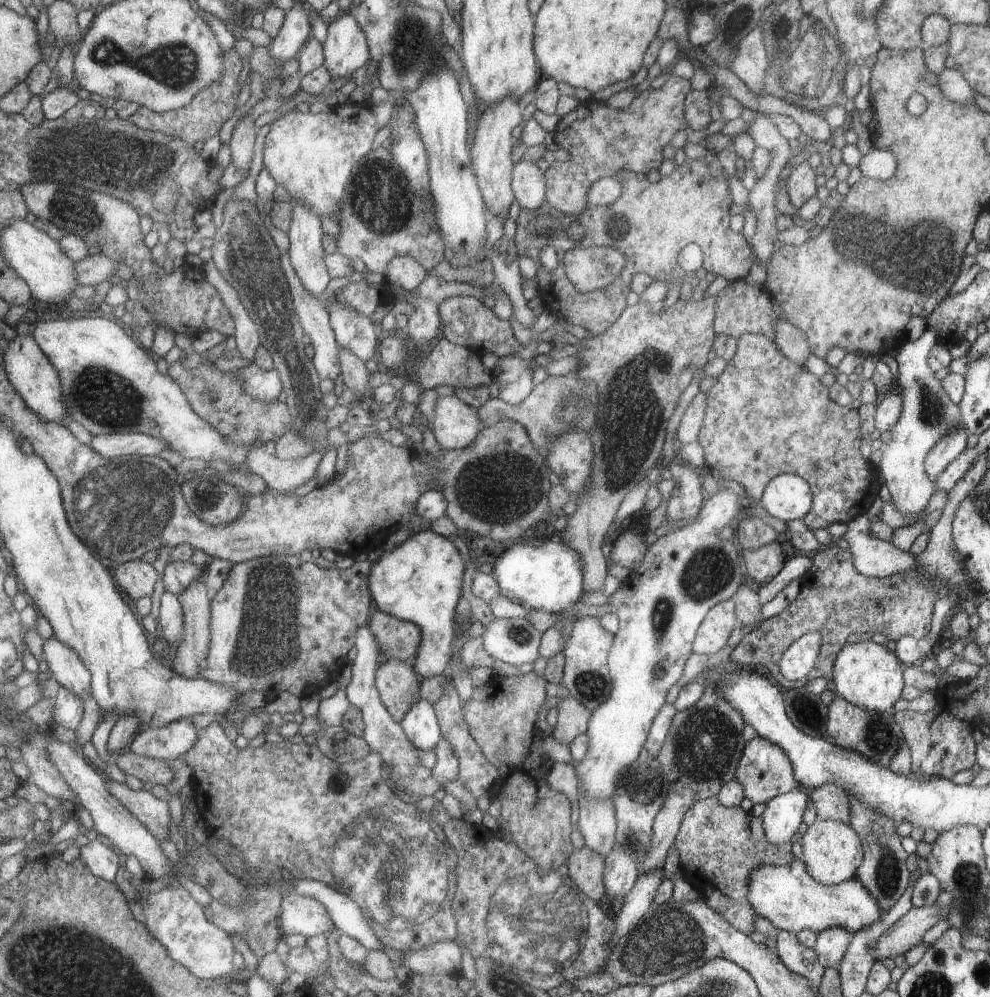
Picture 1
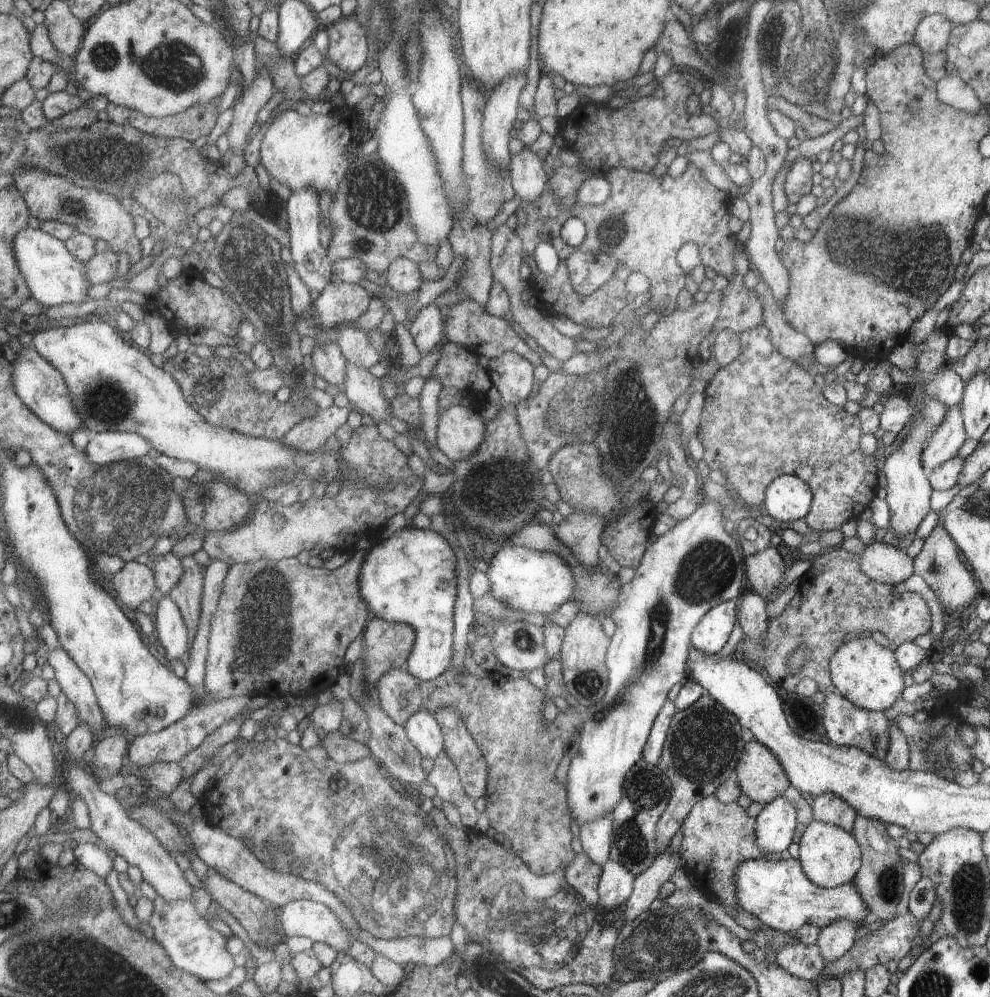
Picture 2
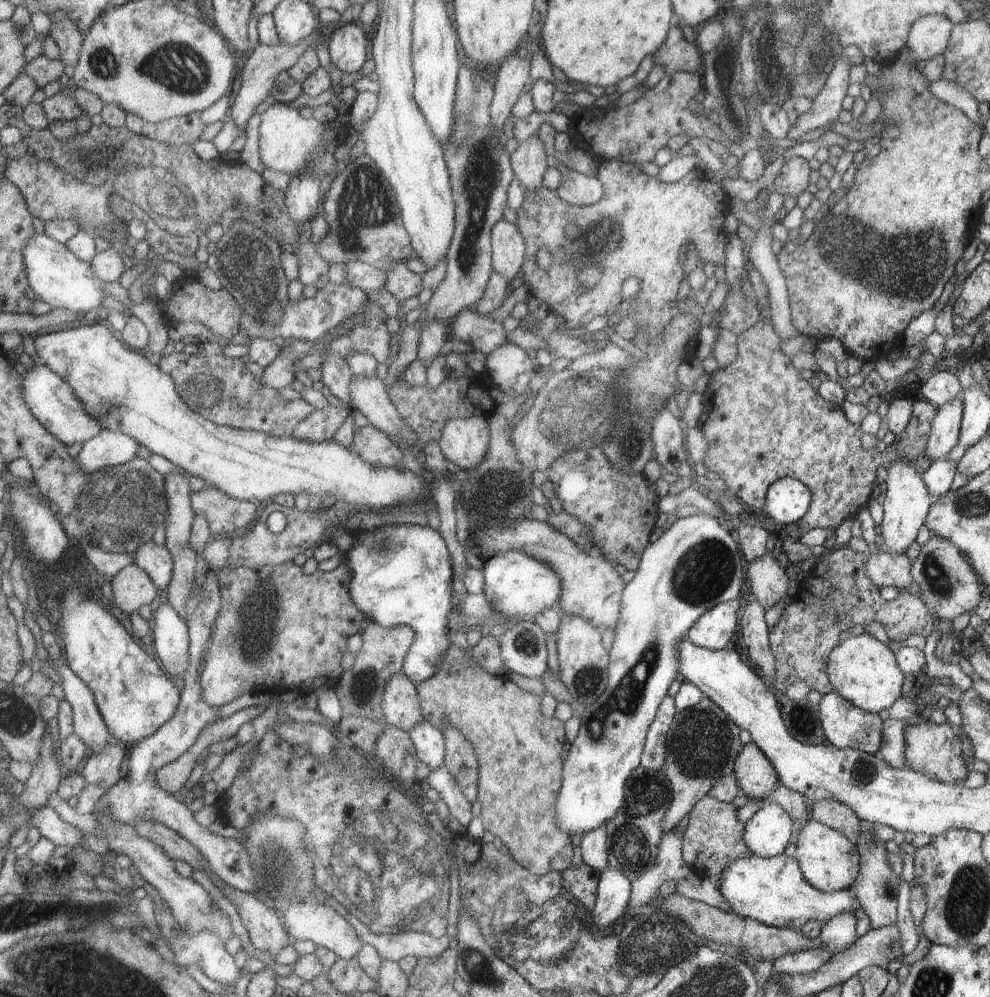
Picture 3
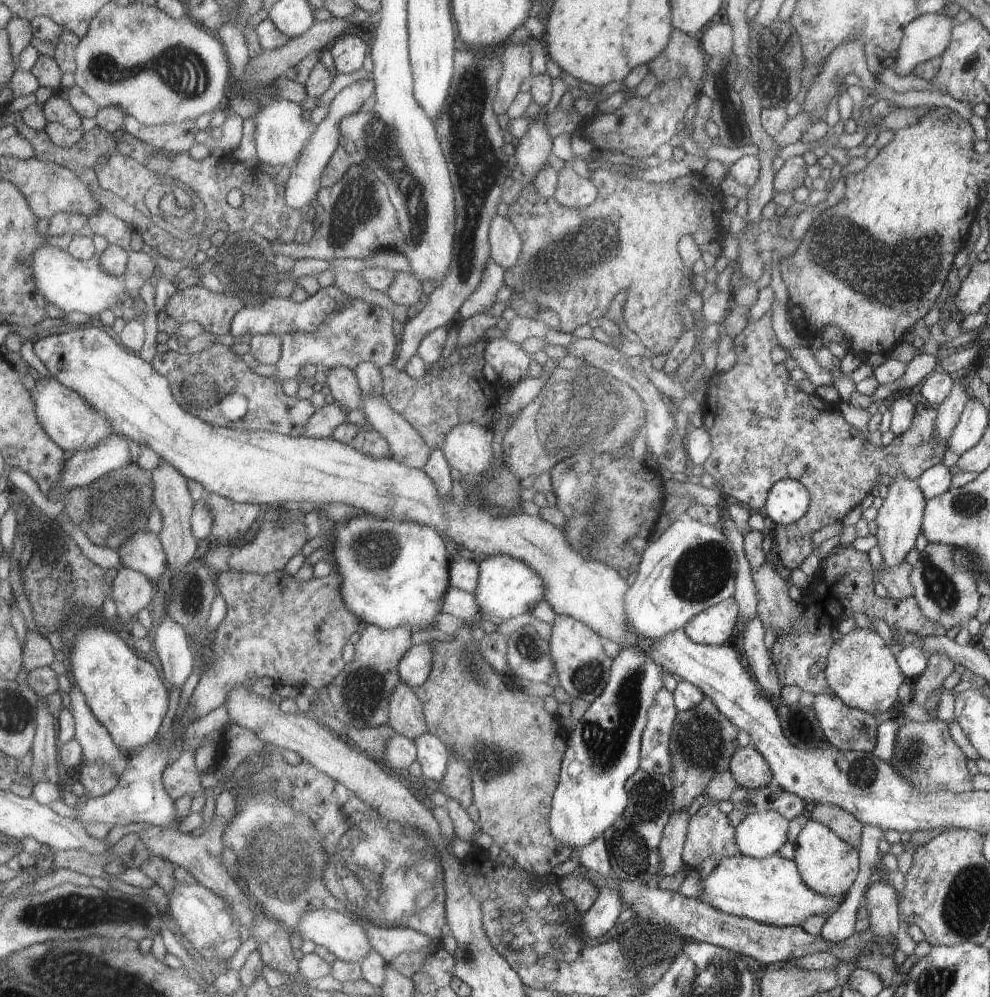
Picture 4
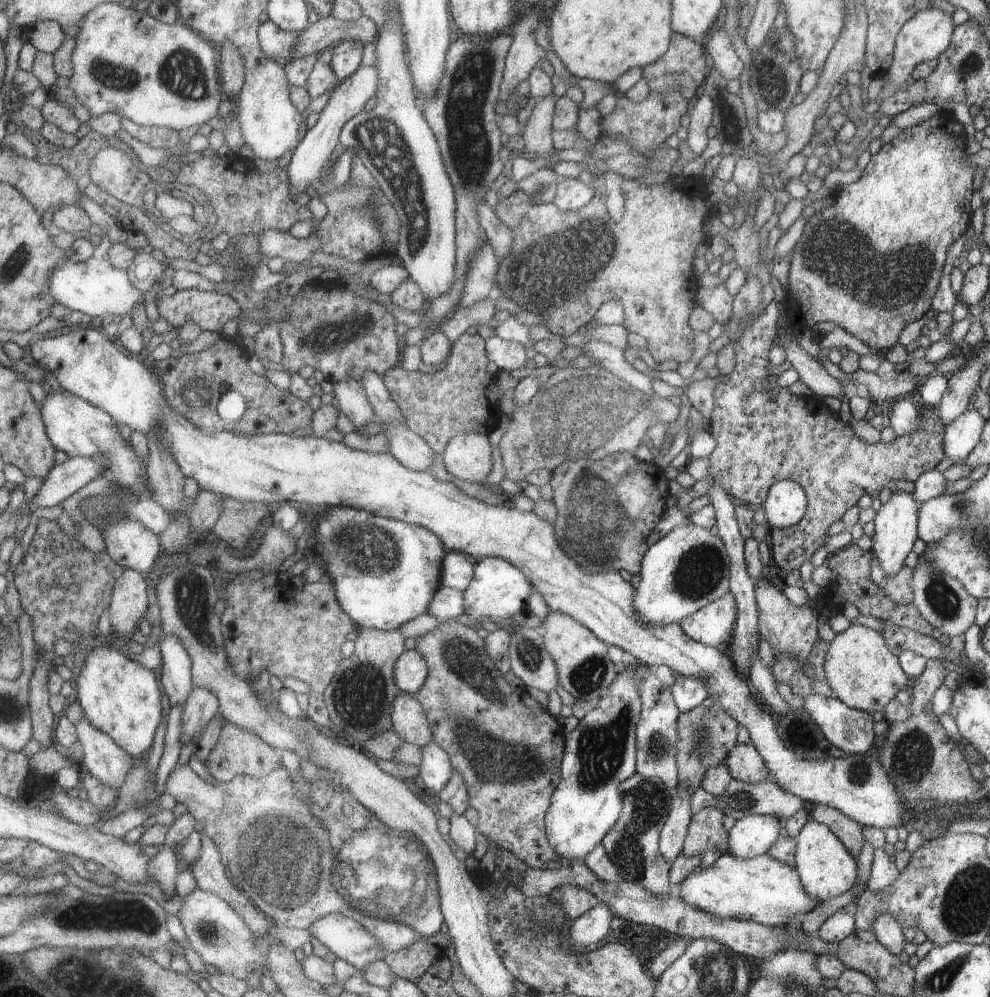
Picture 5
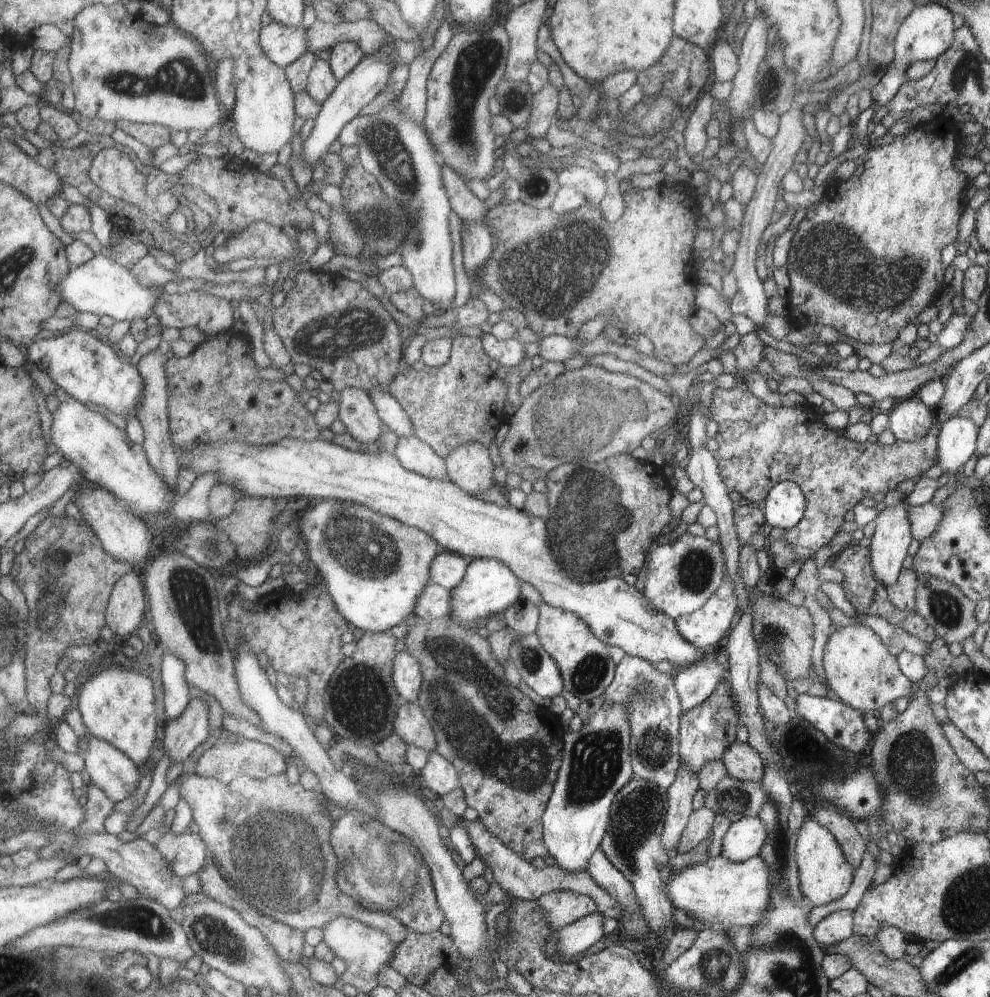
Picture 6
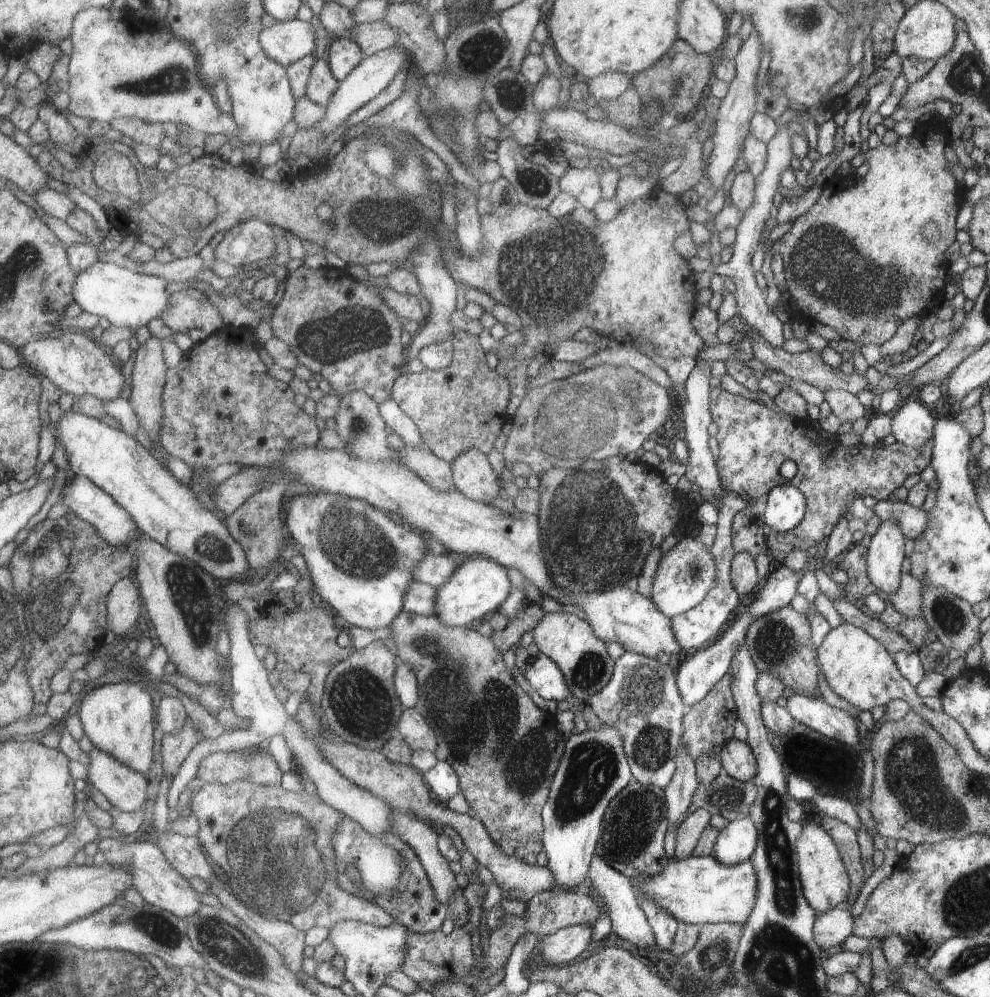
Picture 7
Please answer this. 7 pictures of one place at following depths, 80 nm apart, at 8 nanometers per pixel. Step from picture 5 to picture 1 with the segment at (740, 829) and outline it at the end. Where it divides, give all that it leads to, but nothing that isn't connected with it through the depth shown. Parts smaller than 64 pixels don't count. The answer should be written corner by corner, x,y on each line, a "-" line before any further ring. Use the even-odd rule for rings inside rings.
796,788
790,792
775,796
766,803
761,814
764,834
773,845
790,842
800,824
810,795
804,789

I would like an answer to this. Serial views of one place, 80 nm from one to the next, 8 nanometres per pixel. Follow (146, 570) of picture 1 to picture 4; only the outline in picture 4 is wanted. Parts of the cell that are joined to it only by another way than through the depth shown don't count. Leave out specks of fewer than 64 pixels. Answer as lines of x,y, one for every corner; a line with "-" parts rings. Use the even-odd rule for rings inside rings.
120,567
117,573
119,576
116,577
111,599
114,600
116,605
118,620
121,620
123,628
127,628
132,617
136,617
143,608
149,608
152,599
152,584
150,584
150,579
145,574
126,567

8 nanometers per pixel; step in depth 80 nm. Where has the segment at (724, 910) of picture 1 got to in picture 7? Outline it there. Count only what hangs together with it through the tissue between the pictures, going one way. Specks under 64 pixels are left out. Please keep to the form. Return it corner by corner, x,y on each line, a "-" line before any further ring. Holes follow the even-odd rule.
702,808
696,809
683,820
677,828
674,858
685,859
693,855
703,830
709,825
710,817
711,814

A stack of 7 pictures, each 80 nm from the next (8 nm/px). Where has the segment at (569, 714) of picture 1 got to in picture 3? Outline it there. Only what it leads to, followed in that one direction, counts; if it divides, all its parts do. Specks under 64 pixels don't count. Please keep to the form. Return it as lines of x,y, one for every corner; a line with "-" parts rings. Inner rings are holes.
452,643
452,646
448,647
448,650
443,658
443,665
440,666
439,671
426,681
421,682
418,685
418,695
422,701
422,713
424,720
432,724
433,727
440,729
442,732
445,726
451,726
458,729
464,738
467,738
474,749
475,755
477,756
477,761
479,762
479,777
477,780
477,800
480,802
481,806
481,819
483,822
484,830
488,830
490,834
494,834
496,838
500,838
500,842
508,848
509,855
515,859
520,866
527,868
535,875
545,875
552,871
563,871
570,866
570,860
574,856
572,852
572,840
570,840
570,835
564,832
563,829
559,827
559,823
556,822
555,817
555,806
556,801
559,796
559,790
562,788
563,778
562,778
562,752
564,752
564,742
566,742
566,736
564,736
564,722
556,720
556,717
546,718
542,712
540,712
540,697
532,696
524,690
520,690
518,685
510,681
507,676
496,676
489,673
481,664
478,664
473,657
472,648
462,649
462,647

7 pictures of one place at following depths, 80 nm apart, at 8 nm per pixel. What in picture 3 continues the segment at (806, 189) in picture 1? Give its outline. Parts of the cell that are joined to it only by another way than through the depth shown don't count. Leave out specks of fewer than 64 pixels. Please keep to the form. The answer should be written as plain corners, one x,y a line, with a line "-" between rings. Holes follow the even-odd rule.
793,157
786,161
774,179
774,190
783,197
797,196
808,188
811,167
803,157

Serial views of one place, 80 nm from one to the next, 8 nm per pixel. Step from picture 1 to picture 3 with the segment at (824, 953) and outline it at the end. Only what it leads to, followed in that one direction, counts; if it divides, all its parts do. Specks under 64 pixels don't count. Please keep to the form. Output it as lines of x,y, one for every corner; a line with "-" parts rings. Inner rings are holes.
844,911
825,922
818,937
825,944
826,949
833,954
840,953
858,938
857,927
858,919
855,911

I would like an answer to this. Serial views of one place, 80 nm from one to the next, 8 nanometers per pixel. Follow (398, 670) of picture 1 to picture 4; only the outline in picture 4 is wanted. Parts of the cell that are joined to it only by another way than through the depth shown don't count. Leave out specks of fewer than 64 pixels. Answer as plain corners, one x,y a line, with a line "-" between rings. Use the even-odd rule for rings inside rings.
399,682
391,694
388,705
389,724
396,733
411,741
428,732
423,701
415,688

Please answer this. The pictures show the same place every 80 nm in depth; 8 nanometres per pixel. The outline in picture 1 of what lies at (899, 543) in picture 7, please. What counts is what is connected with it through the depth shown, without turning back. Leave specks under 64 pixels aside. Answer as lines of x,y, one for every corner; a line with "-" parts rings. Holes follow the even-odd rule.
928,326
920,338
910,341
906,339
891,355
896,359
899,368
897,380
902,388
903,409
901,417
893,426
892,441
883,446
882,461
880,462
880,474
886,480
886,486
890,492
891,503
901,515
907,518
906,526
915,523
921,515
925,514
930,497
937,490
935,482
927,475
926,462
929,450
942,438
950,429
962,427
961,410
959,405
954,404
943,391
940,380
934,377
934,373
928,366
930,350
937,343
936,329

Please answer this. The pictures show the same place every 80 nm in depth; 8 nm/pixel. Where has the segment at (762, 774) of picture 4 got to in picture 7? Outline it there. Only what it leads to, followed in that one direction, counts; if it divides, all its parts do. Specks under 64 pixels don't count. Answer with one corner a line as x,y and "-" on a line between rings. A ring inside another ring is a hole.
732,739
724,750
716,754
721,762
724,772
739,781
750,781
758,773
758,760
751,747
744,741

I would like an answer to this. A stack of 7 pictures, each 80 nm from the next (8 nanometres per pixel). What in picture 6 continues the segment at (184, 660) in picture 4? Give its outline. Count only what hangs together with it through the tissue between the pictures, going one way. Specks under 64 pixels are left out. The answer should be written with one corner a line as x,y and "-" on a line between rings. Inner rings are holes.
162,651
163,661
160,680
164,688
164,712
167,721
175,721
189,703
189,688
185,677
185,664
169,651

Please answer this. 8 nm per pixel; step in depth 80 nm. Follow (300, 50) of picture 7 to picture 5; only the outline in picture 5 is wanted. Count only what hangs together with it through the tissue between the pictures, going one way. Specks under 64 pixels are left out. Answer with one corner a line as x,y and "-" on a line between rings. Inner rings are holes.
269,20
259,28
260,46
264,54
284,65
293,58
293,49
297,45
299,34
296,31
283,31

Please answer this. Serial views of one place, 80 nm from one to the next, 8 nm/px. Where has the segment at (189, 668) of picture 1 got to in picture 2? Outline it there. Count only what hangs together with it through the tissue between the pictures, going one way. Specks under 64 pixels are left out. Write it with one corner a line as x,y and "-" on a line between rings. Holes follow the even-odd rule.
192,555
179,558
186,573
183,574
182,580
171,590
168,597
178,605
186,623
190,650
194,635
199,627
199,618
201,617
204,567
200,566

